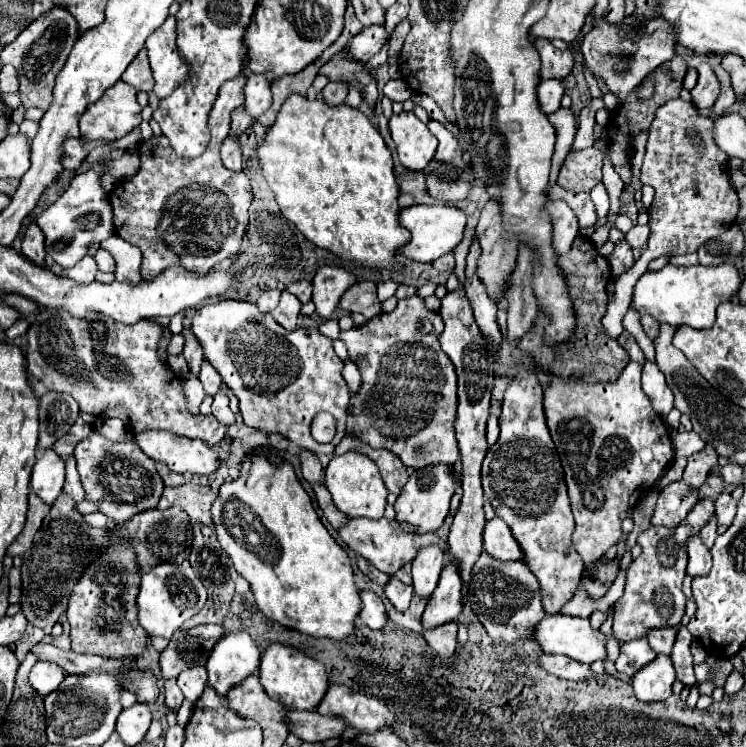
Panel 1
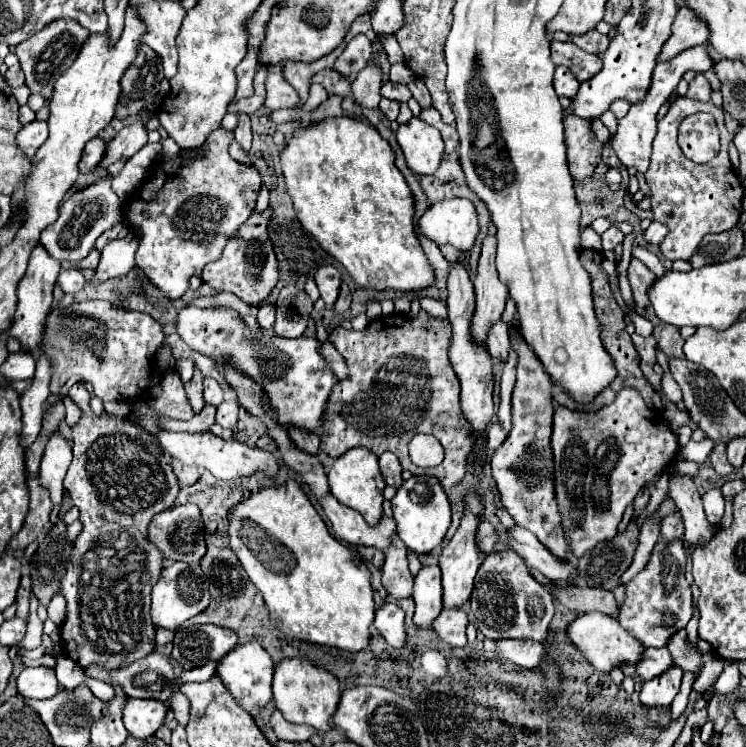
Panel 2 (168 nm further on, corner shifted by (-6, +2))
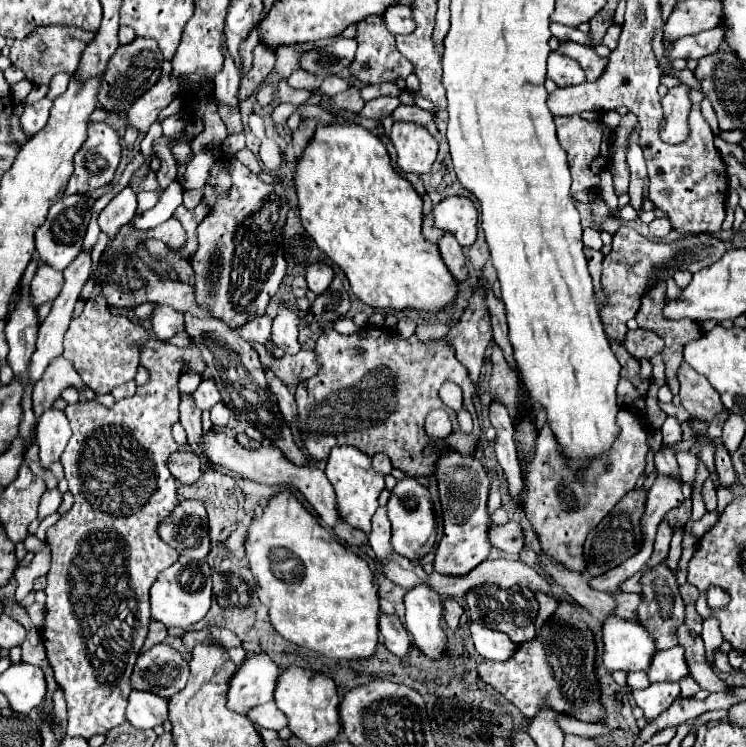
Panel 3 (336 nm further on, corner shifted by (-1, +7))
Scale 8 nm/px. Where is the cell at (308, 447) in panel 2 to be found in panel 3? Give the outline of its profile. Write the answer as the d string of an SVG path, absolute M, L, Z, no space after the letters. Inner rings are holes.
M273 376L269 388L271 388L271 392L275 394L275 398L277 398L277 402L279 402L279 410L281 410L281 414L283 414L283 418L285 418L287 422L291 422L291 420L295 418L295 414L297 414L297 404L295 404L293 392L291 392L277 376Z

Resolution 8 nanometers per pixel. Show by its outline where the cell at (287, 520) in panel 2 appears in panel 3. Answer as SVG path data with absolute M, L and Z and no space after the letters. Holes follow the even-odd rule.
M281 490L277 496L273 496L265 512L251 522L245 550L247 550L247 560L251 564L251 572L257 582L257 596L269 608L269 618L273 628L287 642L309 648L327 658L359 660L359 658L371 658L375 654L377 634L381 632L389 652L393 652L399 658L409 654L411 640L401 620L397 616L381 614L377 596L379 580L369 570L367 562L359 558L355 552L341 546L331 530L321 528L319 522L303 508L303 504L289 490Z

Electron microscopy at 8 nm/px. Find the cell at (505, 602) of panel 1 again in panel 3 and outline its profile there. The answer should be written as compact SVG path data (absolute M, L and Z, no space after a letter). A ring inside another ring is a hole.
M495 584L491 586L477 586L467 592L467 606L471 620L485 624L487 628L493 628L497 632L505 632L513 642L523 644L535 636L535 618L537 618L537 600L525 598L525 594L519 594L521 588L499 588Z

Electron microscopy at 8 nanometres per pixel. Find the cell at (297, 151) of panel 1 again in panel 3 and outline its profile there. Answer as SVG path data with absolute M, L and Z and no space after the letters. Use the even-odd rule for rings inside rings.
M331 124L331 126L317 128L313 140L307 144L301 160L297 162L297 168L295 168L295 188L297 188L297 196L299 196L299 216L301 216L303 228L317 242L321 252L325 252L343 270L343 274L347 276L347 280L351 284L353 294L361 302L365 302L367 306L373 306L373 308L389 308L389 310L395 310L395 312L417 310L417 312L429 312L429 314L437 314L437 312L445 310L447 306L455 304L455 300L459 296L459 284L451 276L451 272L445 266L445 262L441 260L437 244L425 240L423 234L421 234L421 218L423 218L421 206L423 206L423 202L421 202L419 194L415 192L415 188L399 172L395 172L395 168L391 166L391 158L387 154L385 144L375 134L371 134L369 130L361 128L359 124Z

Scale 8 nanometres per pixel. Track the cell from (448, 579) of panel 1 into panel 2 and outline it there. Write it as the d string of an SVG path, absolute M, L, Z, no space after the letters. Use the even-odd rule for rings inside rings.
M474 495L466 497L466 503L468 503L468 511L464 513L462 523L460 523L456 535L448 541L448 545L442 549L442 555L440 555L442 587L444 587L444 607L446 609L462 607L470 599L474 577L476 577L476 571L478 571L478 567L482 563L480 557L478 557L476 541L474 541L474 531L476 531L476 525L478 525L478 515L482 513L482 505L480 505L480 501Z

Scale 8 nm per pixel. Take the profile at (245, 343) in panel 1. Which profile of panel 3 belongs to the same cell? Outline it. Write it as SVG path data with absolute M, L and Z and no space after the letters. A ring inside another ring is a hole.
M155 306L153 308L153 314L151 314L151 326L153 326L153 332L157 336L157 340L163 340L167 342L169 338L173 338L179 330L183 330L183 316L181 312L169 308L169 306Z

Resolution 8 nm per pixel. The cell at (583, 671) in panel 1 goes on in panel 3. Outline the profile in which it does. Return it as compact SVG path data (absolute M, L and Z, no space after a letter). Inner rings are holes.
M471 622L469 630L471 630L475 650L487 660L501 660L503 662L509 656L513 656L515 650L519 648L519 644L511 642L509 636L505 636L503 632L493 632L491 628L485 628L477 622Z

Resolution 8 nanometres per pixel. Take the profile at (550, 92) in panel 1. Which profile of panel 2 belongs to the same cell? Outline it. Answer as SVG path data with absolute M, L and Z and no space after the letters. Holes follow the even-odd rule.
M556 67L554 73L554 91L558 97L574 97L578 93L580 83L576 81L576 77L566 69L566 67Z

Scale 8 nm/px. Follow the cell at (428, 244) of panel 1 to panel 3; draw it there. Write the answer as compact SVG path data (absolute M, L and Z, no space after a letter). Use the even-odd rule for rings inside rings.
M445 198L435 208L435 224L443 232L451 232L461 246L471 246L477 238L479 212L469 198Z

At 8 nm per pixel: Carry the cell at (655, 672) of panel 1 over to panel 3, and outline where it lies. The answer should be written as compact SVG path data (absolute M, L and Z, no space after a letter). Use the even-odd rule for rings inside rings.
M651 684L645 690L633 690L635 704L643 710L645 720L655 720L663 710L667 710L679 696L679 684Z

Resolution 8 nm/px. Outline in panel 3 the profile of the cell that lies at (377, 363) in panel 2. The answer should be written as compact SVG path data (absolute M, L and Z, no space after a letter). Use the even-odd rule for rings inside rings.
M365 326L361 328L357 334L351 336L343 336L339 332L335 332L333 328L323 328L321 336L317 338L315 344L315 356L317 356L317 364L319 370L313 378L301 382L295 390L295 402L297 402L297 426L303 432L303 446L307 448L307 454L313 460L327 460L329 452L335 446L355 446L361 452L365 452L367 456L373 456L377 452L383 452L391 458L395 468L401 468L407 476L427 476L433 472L433 464L437 460L437 452L433 454L423 454L423 446L429 444L429 436L423 430L423 418L427 416L427 412L443 408L445 412L449 412L449 418L453 422L453 434L447 438L451 448L463 452L463 454L473 454L473 444L475 440L479 440L479 420L475 414L475 406L473 406L473 390L475 384L469 380L465 366L461 366L461 362L453 356L453 348L449 348L449 344L441 338L441 340L433 340L433 342L419 342L415 336L409 340L399 338L395 332L387 330L387 328L375 328L375 326ZM443 382L455 382L463 388L463 408L473 416L473 432L463 432L459 428L457 422L457 412L447 408L437 392L441 388Z

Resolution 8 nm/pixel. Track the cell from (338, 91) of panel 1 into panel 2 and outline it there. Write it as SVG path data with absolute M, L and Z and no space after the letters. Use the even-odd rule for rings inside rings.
M330 95L330 97L312 113L312 123L322 121L322 119L328 119L328 117L338 117L338 115L342 115L340 103L342 103L342 97Z

